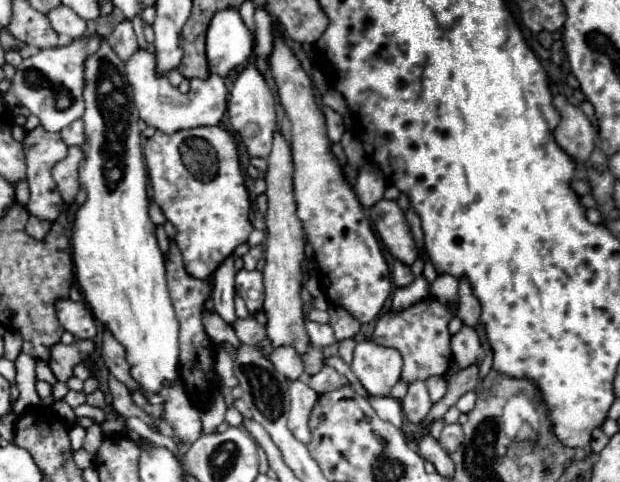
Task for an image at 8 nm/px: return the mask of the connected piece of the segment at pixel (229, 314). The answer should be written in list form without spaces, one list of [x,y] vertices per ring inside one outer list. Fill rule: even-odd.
[[[228,256],[220,268],[216,270],[216,282],[214,282],[214,290],[212,290],[212,302],[214,302],[214,310],[228,322],[232,324],[236,320],[234,314],[234,258]]]

